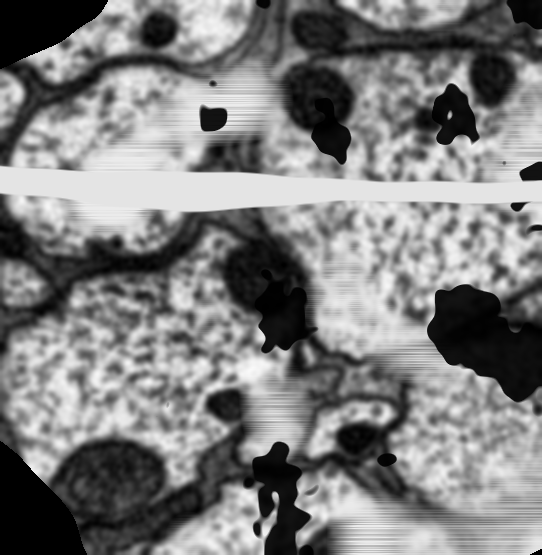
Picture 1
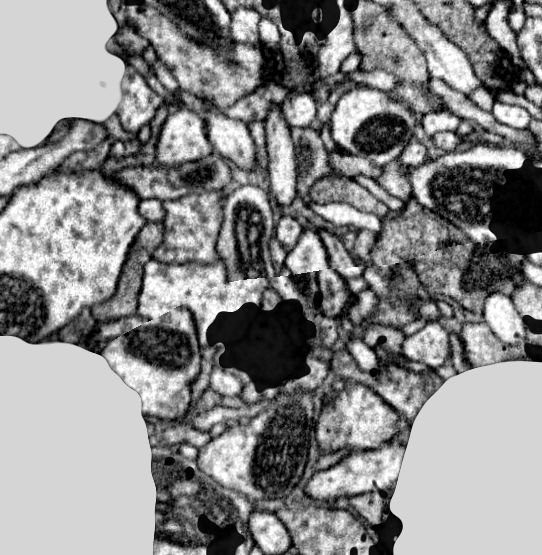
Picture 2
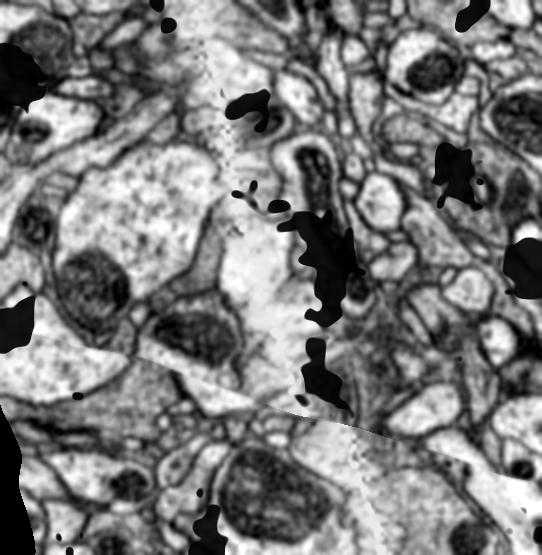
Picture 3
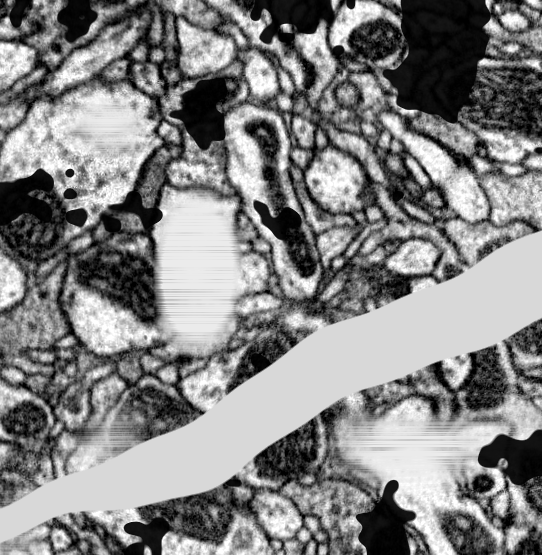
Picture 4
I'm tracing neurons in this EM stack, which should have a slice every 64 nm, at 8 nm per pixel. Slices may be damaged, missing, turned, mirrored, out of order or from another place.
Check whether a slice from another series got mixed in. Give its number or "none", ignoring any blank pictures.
1

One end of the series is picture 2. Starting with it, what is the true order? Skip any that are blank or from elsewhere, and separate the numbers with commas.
2, 3, 4

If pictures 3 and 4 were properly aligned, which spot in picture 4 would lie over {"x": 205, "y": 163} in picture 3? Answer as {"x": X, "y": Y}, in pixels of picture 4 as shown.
{"x": 144, "y": 115}

